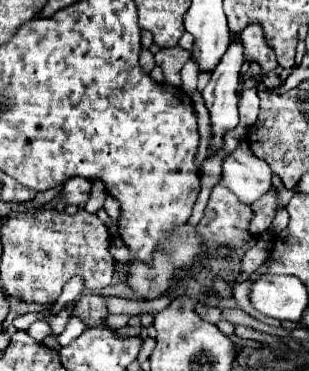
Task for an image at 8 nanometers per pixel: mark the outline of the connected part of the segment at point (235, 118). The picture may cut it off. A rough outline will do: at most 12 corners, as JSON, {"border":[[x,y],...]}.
{"border":[[231,42],[201,92],[211,116],[209,156],[239,122],[241,42]]}

